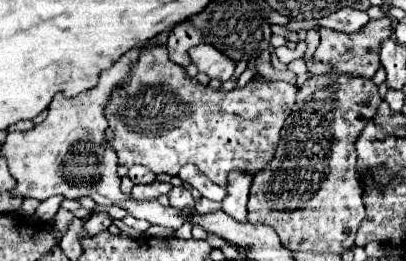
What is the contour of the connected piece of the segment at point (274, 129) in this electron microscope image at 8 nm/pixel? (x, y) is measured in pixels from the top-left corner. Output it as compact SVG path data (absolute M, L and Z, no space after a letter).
M151 42L143 46L127 80L121 82L109 96L107 108L103 110L109 122L109 128L105 130L105 144L117 152L119 166L131 168L133 164L143 164L155 174L165 172L175 176L181 166L195 164L211 182L227 188L227 176L233 168L247 168L257 174L267 162L271 162L279 144L281 124L295 104L295 94L297 86L287 82L269 82L261 76L231 92L221 88L213 90L211 86L199 84L197 78L189 78L183 66L175 66L175 62L169 60L165 44Z

